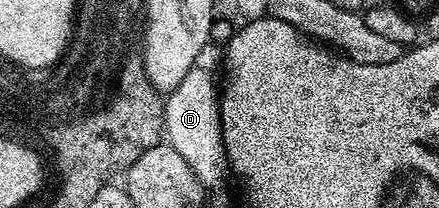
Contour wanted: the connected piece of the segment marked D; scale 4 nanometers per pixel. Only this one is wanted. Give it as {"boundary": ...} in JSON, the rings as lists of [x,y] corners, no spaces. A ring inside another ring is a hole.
{"boundary":[[[194,66],[190,69],[188,75],[184,77],[184,79],[181,80],[181,83],[179,87],[176,87],[173,92],[171,92],[164,103],[164,121],[166,117],[166,129],[164,125],[164,131],[166,134],[166,131],[168,133],[167,140],[169,141],[169,144],[172,145],[173,149],[176,150],[178,154],[181,155],[181,157],[188,163],[190,167],[192,167],[192,171],[196,176],[200,173],[204,175],[204,173],[208,173],[210,171],[210,177],[214,177],[214,179],[218,179],[218,177],[222,177],[222,167],[229,167],[229,160],[226,156],[226,145],[223,141],[223,129],[222,129],[222,114],[221,114],[221,102],[219,94],[216,95],[216,87],[214,85],[213,81],[213,74],[209,71],[206,71],[203,68],[198,68]]]}

